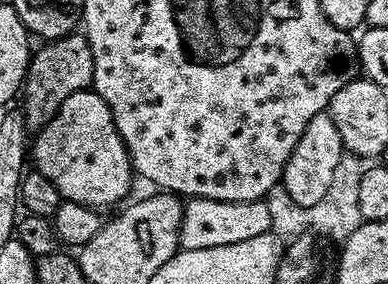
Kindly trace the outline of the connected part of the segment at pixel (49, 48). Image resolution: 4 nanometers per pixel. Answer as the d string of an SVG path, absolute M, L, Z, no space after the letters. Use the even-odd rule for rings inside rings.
M74 31L58 41L42 44L42 49L29 58L29 70L25 76L23 98L25 106L25 127L30 131L39 131L63 107L71 95L89 89L93 83L93 60L91 47L87 43L84 32Z

